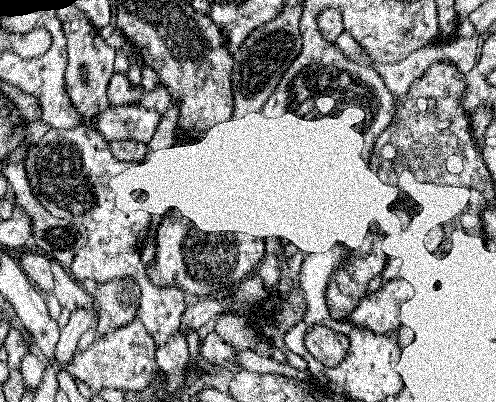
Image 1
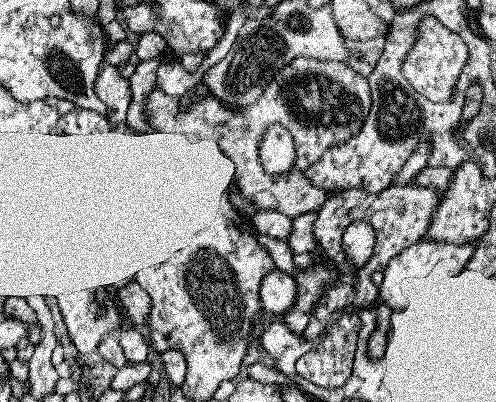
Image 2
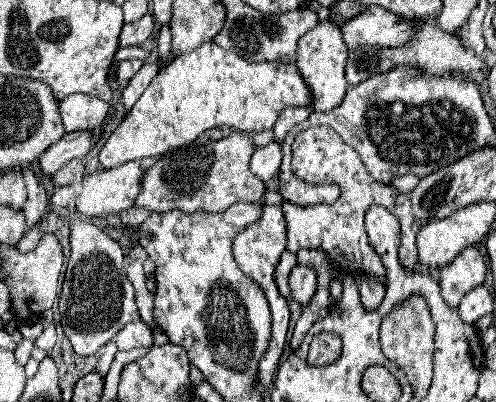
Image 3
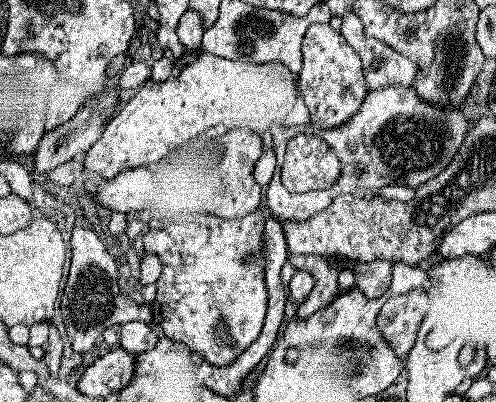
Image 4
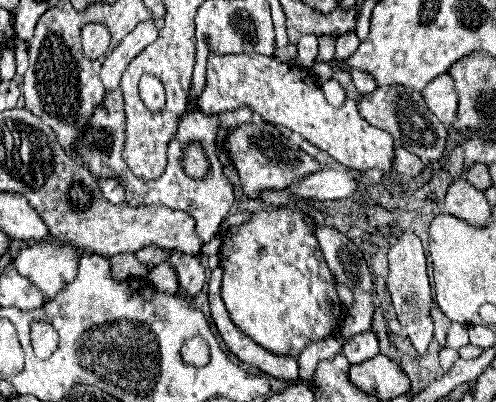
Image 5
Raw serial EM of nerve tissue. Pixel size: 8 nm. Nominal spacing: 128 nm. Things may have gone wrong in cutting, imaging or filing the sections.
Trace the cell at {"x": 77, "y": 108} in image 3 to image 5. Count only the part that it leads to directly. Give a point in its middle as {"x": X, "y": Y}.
{"x": 440, "y": 96}

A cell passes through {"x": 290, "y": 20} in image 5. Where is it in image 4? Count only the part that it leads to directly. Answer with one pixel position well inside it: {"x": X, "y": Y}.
{"x": 206, "y": 2}

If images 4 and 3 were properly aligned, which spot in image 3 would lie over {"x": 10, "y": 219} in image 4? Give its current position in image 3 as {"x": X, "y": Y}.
{"x": 20, "y": 219}

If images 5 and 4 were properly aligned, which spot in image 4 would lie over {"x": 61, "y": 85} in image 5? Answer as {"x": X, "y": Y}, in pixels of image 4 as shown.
{"x": 446, "y": 76}

